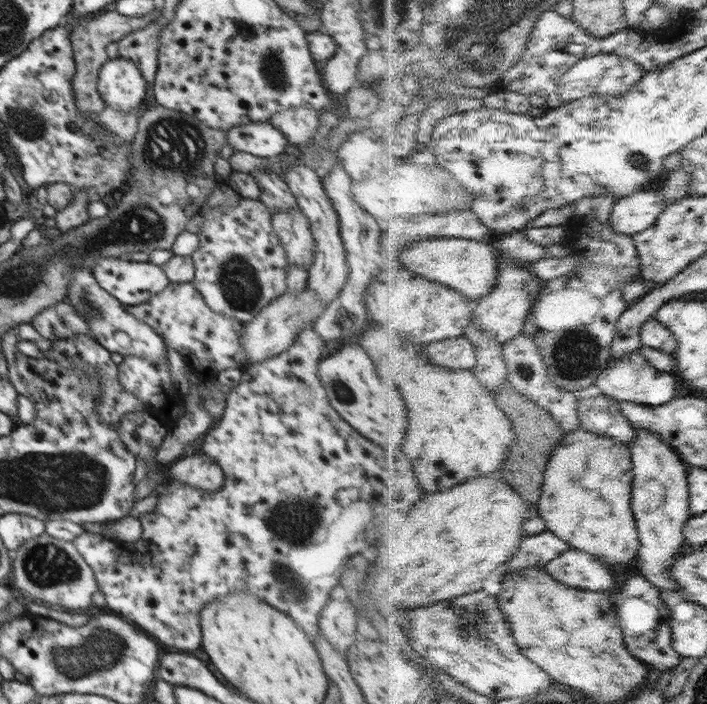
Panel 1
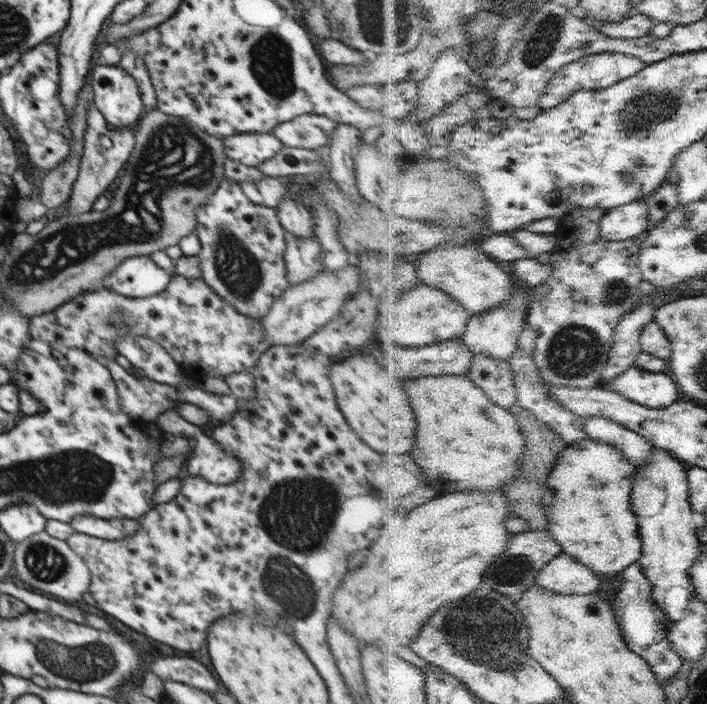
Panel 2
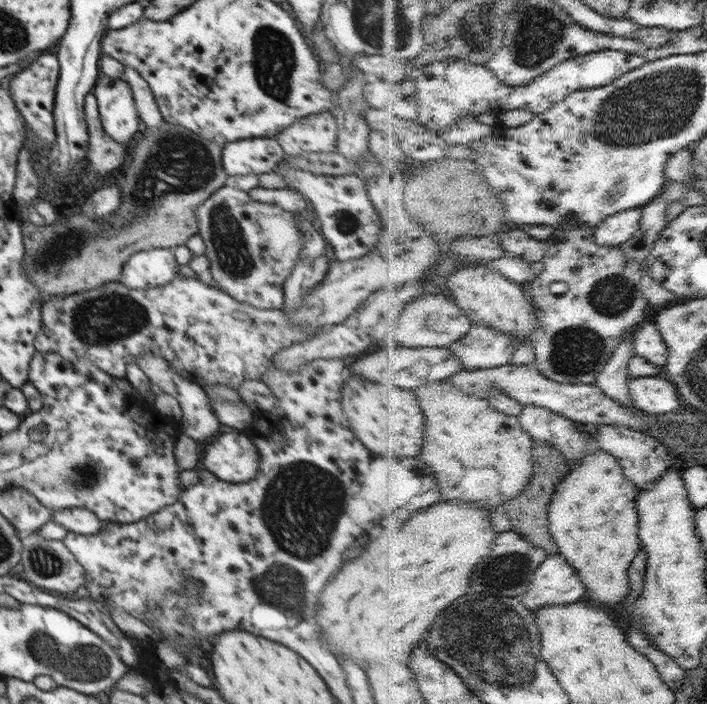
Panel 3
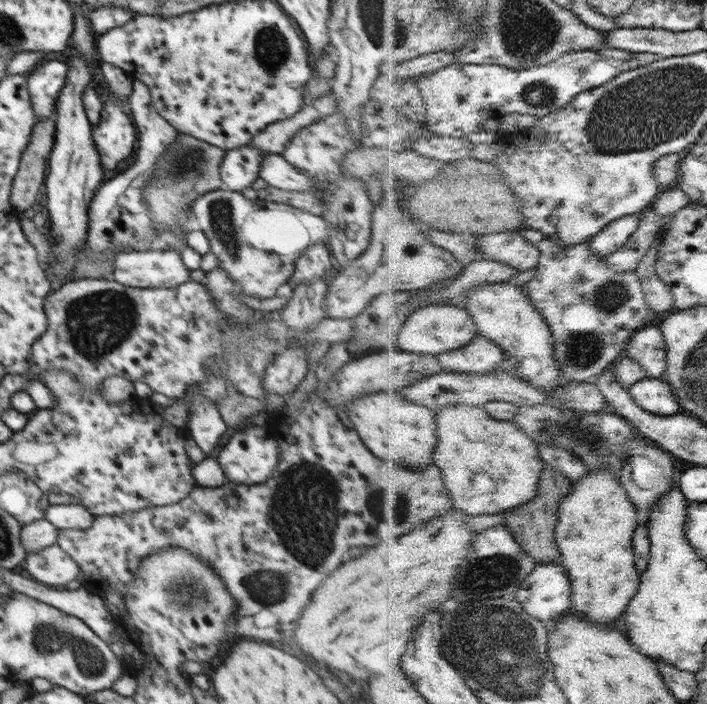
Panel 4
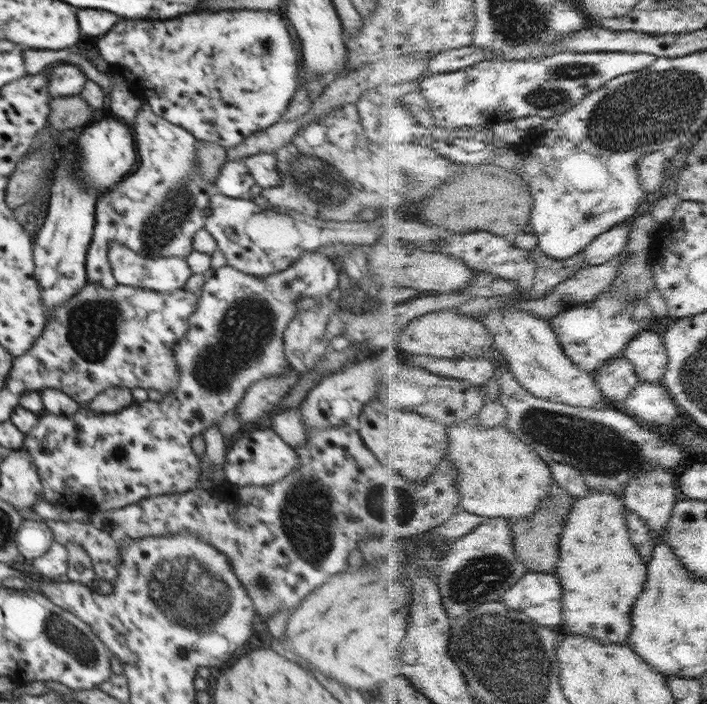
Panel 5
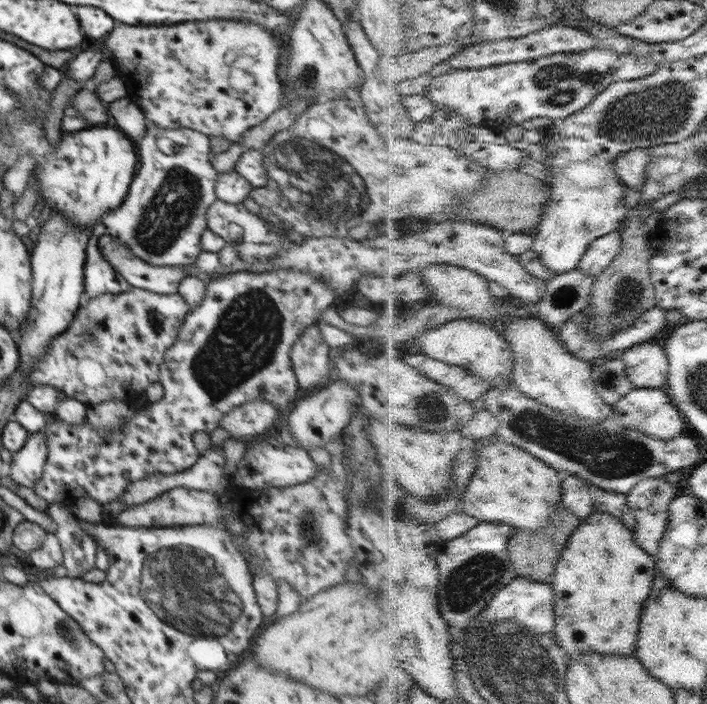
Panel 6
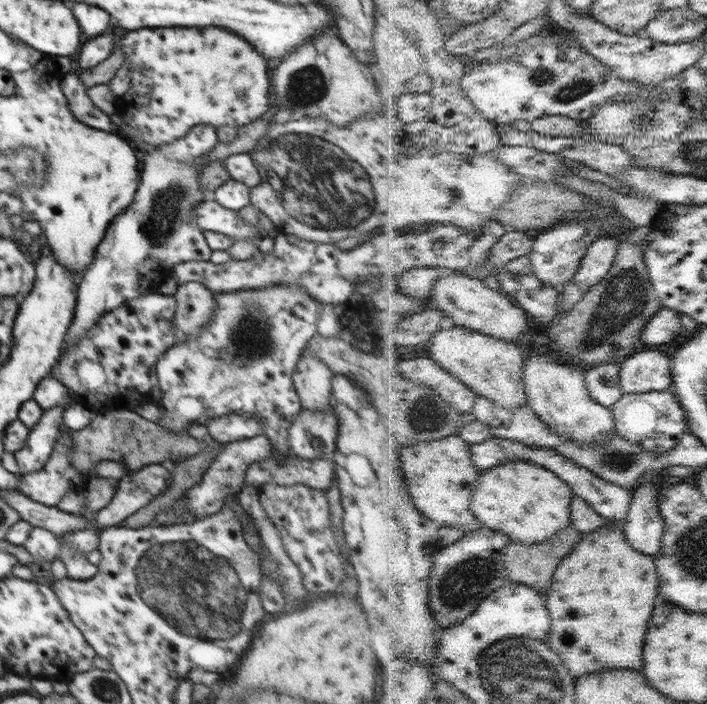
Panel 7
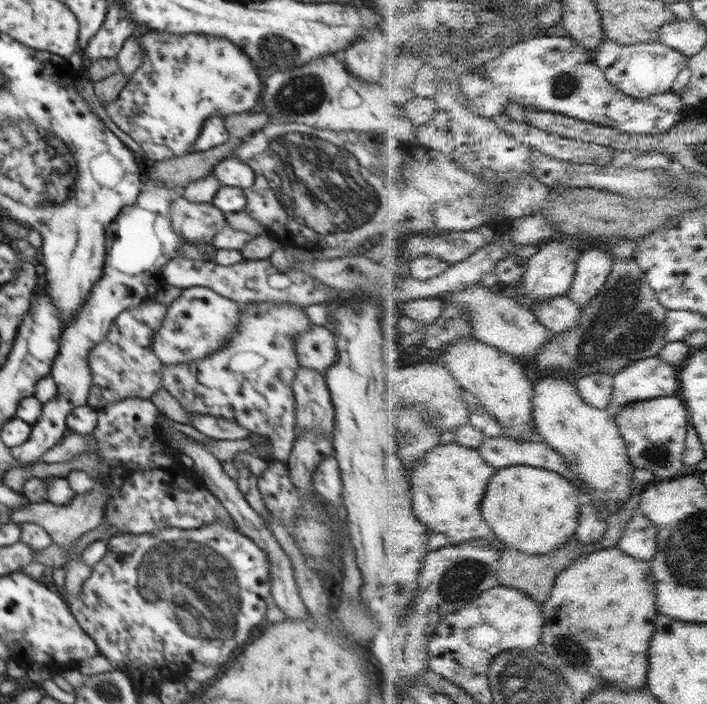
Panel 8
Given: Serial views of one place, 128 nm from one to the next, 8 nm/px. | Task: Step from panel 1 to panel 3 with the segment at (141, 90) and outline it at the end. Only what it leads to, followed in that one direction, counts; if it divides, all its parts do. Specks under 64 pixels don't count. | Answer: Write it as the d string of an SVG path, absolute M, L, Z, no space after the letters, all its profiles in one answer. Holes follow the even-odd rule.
M100 73L93 90L106 135L120 145L130 146L134 134L143 131L130 86Z

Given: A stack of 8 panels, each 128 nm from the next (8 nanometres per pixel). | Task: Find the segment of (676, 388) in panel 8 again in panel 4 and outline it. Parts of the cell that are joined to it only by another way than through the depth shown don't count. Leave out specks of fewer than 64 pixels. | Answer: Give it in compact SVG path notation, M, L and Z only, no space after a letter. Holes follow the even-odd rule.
M646 326L635 334L625 355L636 358L652 378L662 378L669 367L668 343L663 328Z

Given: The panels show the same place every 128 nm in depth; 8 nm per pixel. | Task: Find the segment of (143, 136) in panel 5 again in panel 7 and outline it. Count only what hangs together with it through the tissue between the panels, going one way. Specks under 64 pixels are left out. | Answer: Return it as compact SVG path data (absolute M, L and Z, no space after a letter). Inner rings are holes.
M199 125L190 129L186 137L146 151L134 200L128 209L111 220L103 241L97 246L93 263L85 269L78 281L76 308L65 336L66 344L78 342L86 336L105 312L114 310L133 298L138 298L141 295L135 290L138 276L148 277L154 270L160 270L160 268L166 268L166 271L169 271L172 264L180 261L208 261L212 256L213 250L208 246L204 233L192 222L192 210L200 206L200 202L206 202L212 198L209 190L205 190L201 184L201 169L195 164L199 158L207 155L209 150L217 146L216 130L214 126Z

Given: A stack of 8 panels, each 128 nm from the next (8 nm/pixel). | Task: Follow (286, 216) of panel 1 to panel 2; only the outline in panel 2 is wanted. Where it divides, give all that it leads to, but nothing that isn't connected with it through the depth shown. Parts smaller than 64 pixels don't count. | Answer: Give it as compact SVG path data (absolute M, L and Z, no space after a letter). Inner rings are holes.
M285 230L287 249L284 253L289 286L300 284L320 274L323 265L321 244L312 236L297 236Z

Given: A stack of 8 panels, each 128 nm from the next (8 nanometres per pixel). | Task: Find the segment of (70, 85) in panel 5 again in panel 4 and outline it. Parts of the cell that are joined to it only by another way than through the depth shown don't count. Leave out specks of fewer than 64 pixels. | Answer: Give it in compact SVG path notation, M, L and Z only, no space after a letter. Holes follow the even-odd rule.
M50 59L35 68L26 78L28 96L37 120L54 117L55 103L66 85L68 66L63 59Z

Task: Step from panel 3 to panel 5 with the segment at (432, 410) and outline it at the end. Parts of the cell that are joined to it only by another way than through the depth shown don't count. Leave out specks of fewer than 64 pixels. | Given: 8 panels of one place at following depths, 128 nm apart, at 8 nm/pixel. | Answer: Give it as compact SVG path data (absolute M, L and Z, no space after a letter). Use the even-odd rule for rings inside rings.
M478 416L450 425L449 435L451 449L446 459L452 459L459 466L459 489L463 494L463 510L491 519L508 517L521 520L531 518L539 512L540 505L551 493L556 480L552 465L544 460L533 446L518 438L508 425L490 428Z

